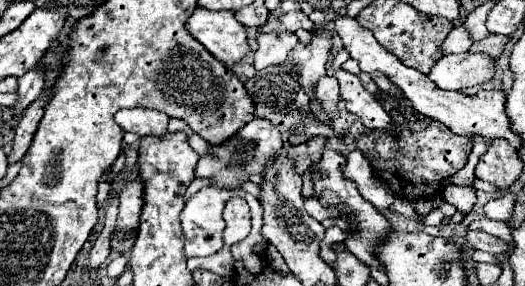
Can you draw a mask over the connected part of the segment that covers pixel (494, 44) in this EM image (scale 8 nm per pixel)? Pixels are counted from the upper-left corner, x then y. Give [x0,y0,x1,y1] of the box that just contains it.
[469,34,509,60]

